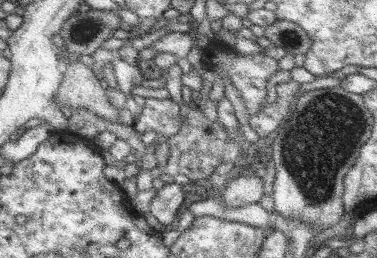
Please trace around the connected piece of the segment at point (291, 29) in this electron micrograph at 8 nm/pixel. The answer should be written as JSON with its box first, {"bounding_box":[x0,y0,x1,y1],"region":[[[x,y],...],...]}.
{"bounding_box":[264,19,310,54],"region":[[[276,19],[264,27],[264,36],[275,47],[285,48],[289,54],[305,54],[310,47],[310,36],[297,24]]]}

